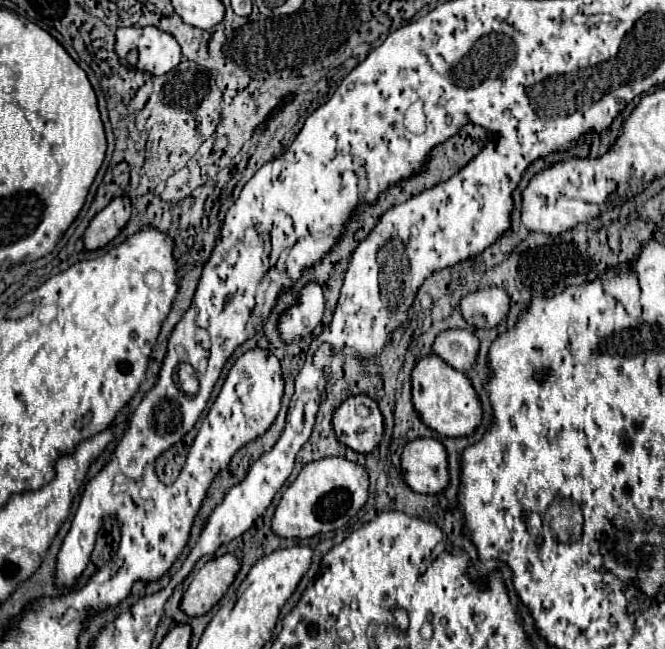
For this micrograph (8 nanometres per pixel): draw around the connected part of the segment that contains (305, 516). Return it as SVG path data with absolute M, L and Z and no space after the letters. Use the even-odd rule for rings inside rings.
M340 457L312 461L302 467L296 481L284 491L272 517L272 531L282 539L310 539L318 533L340 529L360 511L366 499L368 473L364 467Z

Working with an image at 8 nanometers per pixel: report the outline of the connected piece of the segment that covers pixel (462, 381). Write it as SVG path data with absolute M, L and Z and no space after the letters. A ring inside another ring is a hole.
M436 355L422 357L414 365L410 375L410 395L412 395L412 407L418 413L420 421L428 429L444 437L468 437L480 425L482 407L470 379L464 377L464 373L446 365Z

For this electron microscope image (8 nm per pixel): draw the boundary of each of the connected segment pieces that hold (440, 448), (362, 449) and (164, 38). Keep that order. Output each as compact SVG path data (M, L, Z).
M438 439L408 441L400 455L400 471L416 493L440 493L448 485L446 449Z
M366 395L348 397L332 415L336 439L356 453L370 453L382 439L382 413L374 399Z
M124 27L116 31L116 55L136 51L138 63L134 69L148 75L166 75L180 63L180 49L174 37L154 27Z

